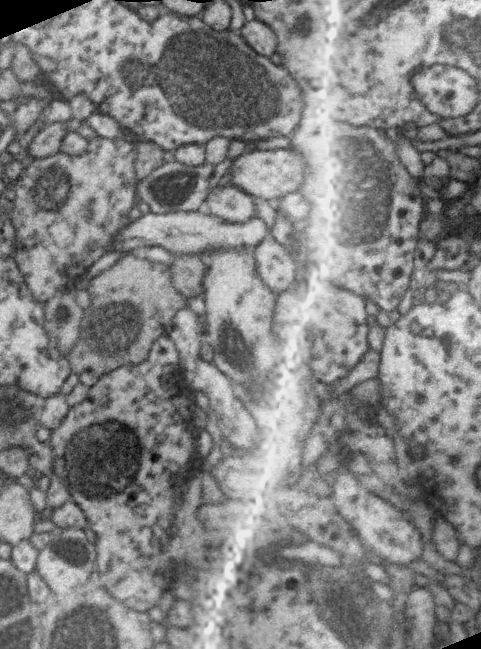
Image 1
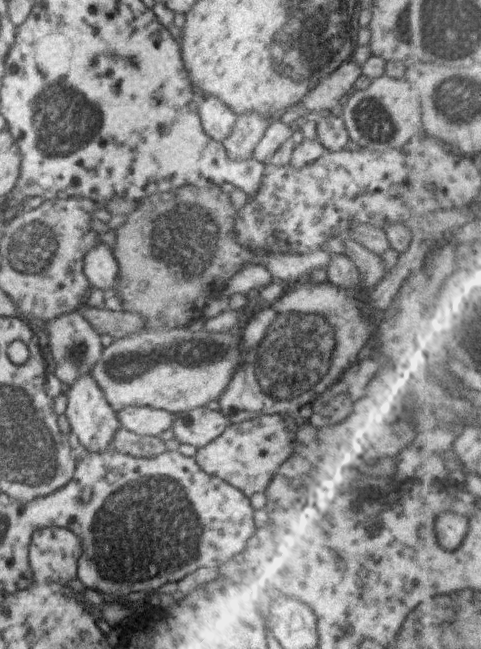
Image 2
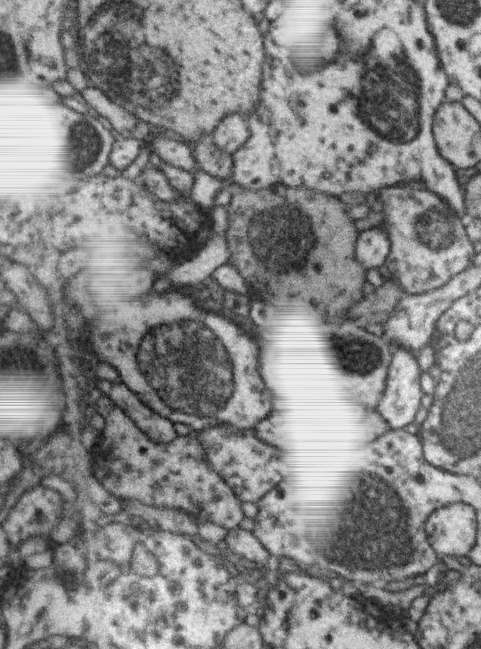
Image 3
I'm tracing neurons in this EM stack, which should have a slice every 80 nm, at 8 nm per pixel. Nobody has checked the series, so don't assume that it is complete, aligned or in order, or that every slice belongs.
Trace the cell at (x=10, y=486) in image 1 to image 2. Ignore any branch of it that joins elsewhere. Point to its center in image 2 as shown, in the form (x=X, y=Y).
(x=333, y=90)

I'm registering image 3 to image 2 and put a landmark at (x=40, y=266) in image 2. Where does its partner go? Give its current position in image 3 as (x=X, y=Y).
(x=428, y=247)

